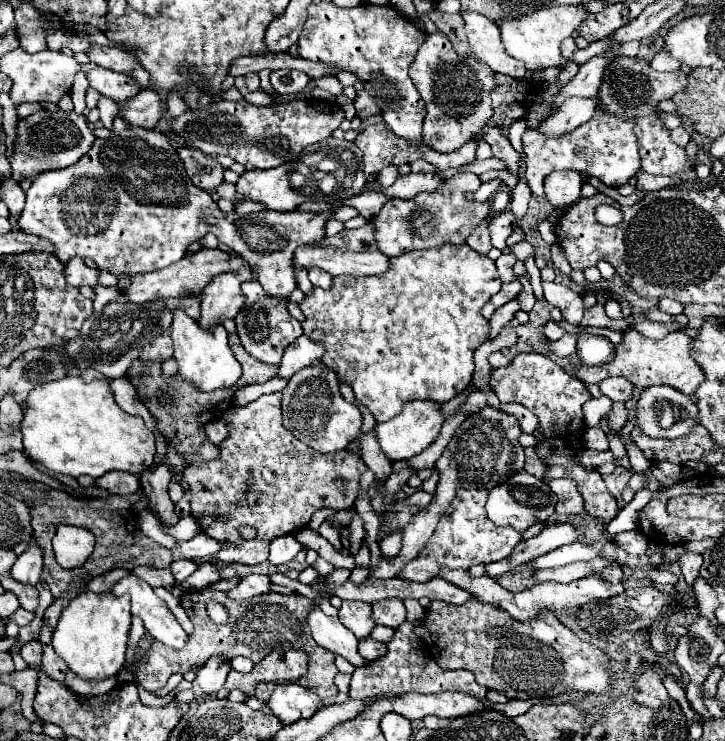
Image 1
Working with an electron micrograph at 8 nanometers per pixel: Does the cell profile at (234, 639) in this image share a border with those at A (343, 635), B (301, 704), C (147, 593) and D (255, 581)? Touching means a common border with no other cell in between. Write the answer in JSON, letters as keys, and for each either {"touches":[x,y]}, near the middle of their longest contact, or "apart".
{"A":{"touches":[311,633]},"B":{"touches":[310,690]},"C":{"touches":[172,646]},"D":{"touches":[237,600]}}

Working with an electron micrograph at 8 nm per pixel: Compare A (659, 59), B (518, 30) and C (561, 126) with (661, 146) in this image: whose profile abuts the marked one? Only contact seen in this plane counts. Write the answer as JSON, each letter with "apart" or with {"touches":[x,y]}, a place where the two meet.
{"A":{"touches":[663,71]},"B":"apart","C":{"touches":[597,104]}}

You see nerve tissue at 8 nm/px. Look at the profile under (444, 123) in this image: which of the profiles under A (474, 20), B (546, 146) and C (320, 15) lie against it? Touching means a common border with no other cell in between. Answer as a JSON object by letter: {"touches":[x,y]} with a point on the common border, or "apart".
{"A":{"touches":[485,63]},"B":"apart","C":{"touches":[418,90]}}

